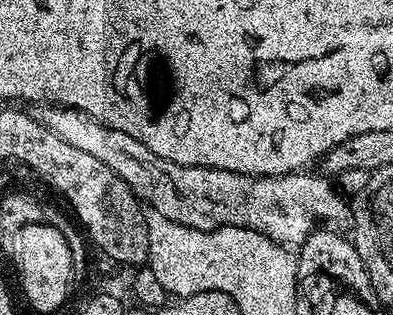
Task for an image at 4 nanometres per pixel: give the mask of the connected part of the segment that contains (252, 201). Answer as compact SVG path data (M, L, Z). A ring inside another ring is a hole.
M37 104L34 118L57 136L84 153L104 162L149 210L160 213L181 227L200 225L201 230L218 227L247 227L283 245L300 245L321 219L347 218L348 203L338 196L329 178L307 173L277 175L242 175L211 167L193 167L160 157L136 137L96 121L94 115L78 107ZM322 178L322 179L321 179ZM330 182L330 183L329 183Z

